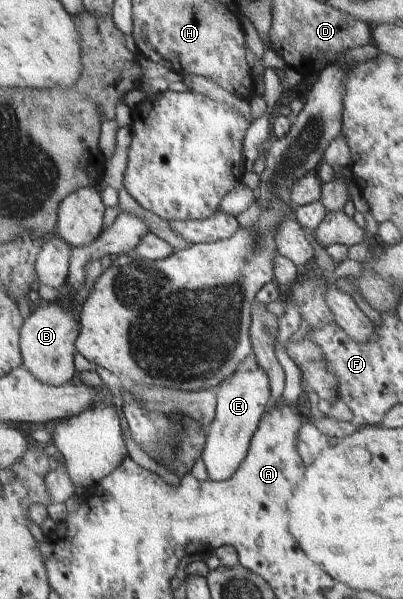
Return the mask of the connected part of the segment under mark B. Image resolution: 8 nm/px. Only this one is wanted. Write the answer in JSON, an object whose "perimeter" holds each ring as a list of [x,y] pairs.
{"perimeter":[[[41,302],[37,306],[32,306],[30,315],[25,318],[20,341],[20,351],[24,359],[23,368],[34,373],[44,383],[60,386],[72,381],[76,375],[74,355],[81,324],[74,314],[72,310],[58,303]]]}

